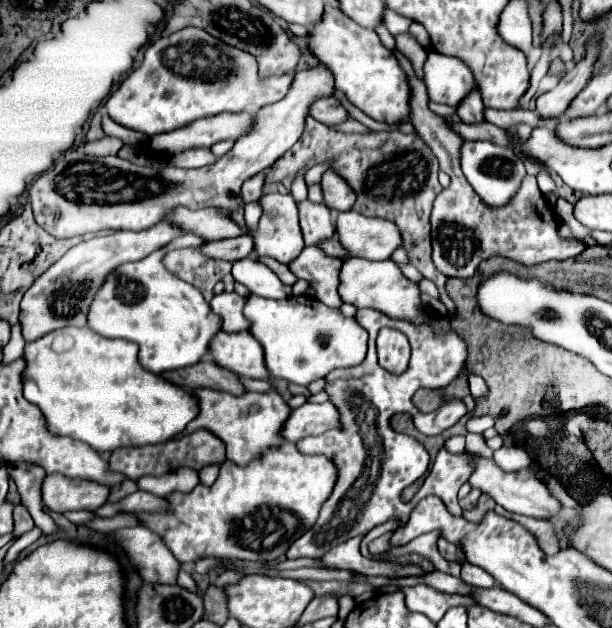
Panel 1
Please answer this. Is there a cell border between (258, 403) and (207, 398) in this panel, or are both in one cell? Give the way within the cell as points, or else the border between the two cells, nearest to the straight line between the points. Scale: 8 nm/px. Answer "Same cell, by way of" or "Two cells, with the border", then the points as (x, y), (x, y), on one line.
Same cell, by way of (233, 402)

